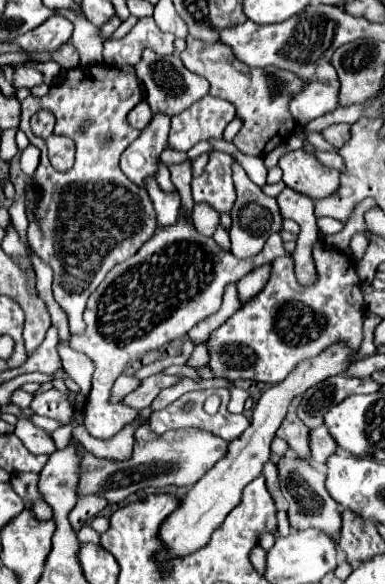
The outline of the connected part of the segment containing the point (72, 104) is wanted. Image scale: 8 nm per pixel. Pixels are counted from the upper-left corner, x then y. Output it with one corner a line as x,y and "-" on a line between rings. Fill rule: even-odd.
93,65
69,69
61,81
51,85
45,97
29,95
21,101
21,129
41,149
39,167
31,177
31,183
41,191
37,211
33,211
37,229
31,231
29,223
27,239
33,253
53,269
53,295
69,317
71,335
81,335
85,331
83,311
89,295
111,267
139,251
155,233
157,219
147,191
131,183
119,169
121,153
140,135
127,123
127,113
141,101
137,77
115,71
109,65
-
41,109
49,109
55,115
57,135
75,141
75,165
65,173
51,167
43,139
35,137
29,127
31,115

